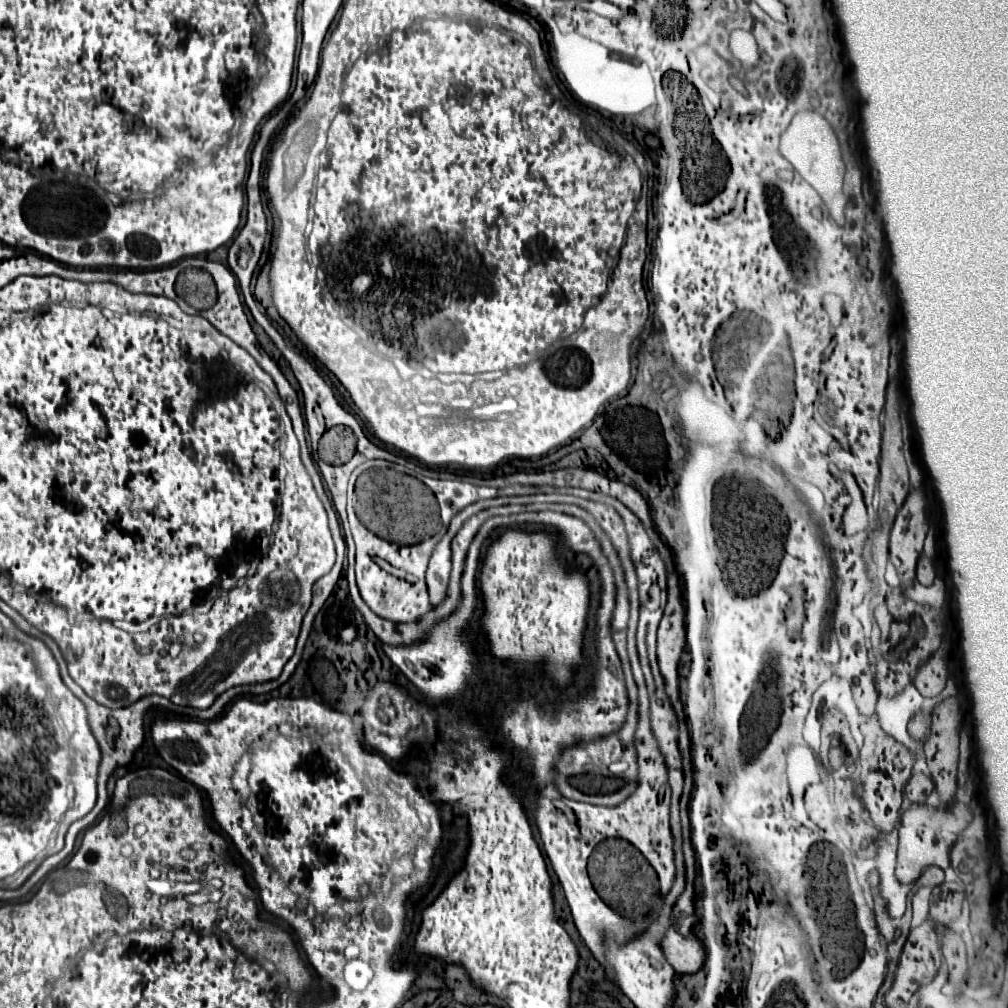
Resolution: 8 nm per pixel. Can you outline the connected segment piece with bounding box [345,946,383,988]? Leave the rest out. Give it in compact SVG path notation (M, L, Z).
M347 947L345 958L349 960L345 964L345 980L353 986L353 988L363 988L367 978L375 974L375 970L383 970L383 968L369 968L369 964L359 956L359 948Z

